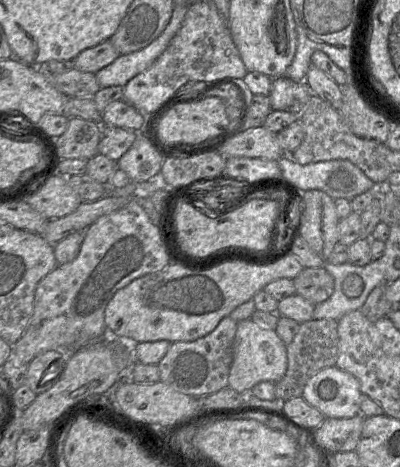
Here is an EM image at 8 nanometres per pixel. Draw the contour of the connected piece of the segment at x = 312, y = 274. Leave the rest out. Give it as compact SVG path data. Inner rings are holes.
M322 266L304 268L294 279L296 294L317 305L334 292L334 278Z

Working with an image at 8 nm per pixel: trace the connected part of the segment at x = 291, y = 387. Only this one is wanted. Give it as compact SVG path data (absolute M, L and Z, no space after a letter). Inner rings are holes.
M312 319L300 324L291 343L286 345L287 370L283 378L275 383L277 401L283 403L295 397L302 397L303 389L310 377L326 367L336 365L338 358L337 320Z

